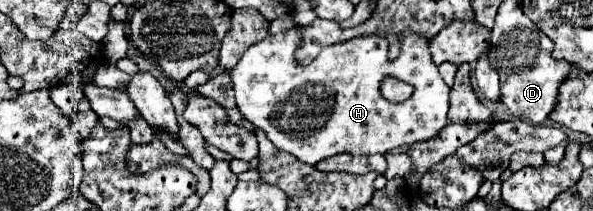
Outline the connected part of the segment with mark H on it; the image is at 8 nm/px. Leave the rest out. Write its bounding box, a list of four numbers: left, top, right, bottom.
[227,26,449,166]

